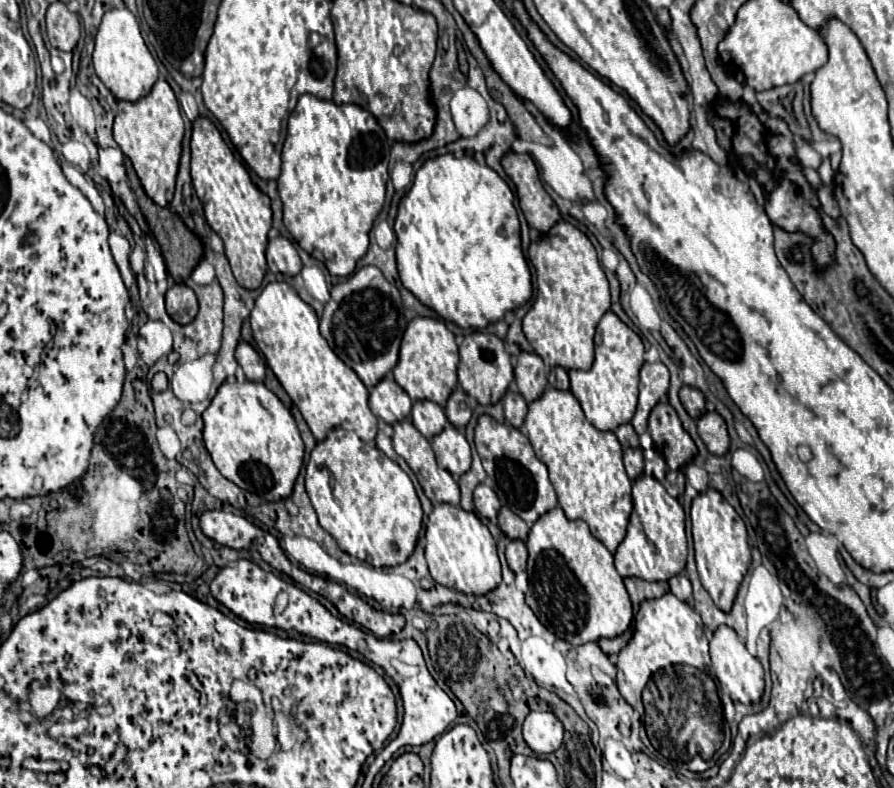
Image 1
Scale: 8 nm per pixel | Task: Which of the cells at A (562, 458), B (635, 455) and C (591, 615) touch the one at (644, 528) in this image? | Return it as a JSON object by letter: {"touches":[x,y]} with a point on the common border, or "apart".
{"A":{"touches":[629,517]},"B":{"touches":[638,477]},"C":{"touches":[616,568]}}

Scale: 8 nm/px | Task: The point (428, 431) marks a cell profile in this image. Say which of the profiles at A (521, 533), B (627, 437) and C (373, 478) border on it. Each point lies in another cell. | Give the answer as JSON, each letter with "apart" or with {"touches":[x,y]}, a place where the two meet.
{"A":"apart","B":"apart","C":"apart"}

